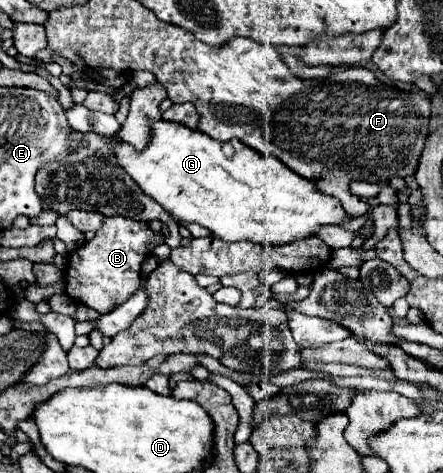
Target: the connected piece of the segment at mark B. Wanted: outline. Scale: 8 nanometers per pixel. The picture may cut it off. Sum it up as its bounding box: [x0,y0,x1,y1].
[65,216,165,314]

